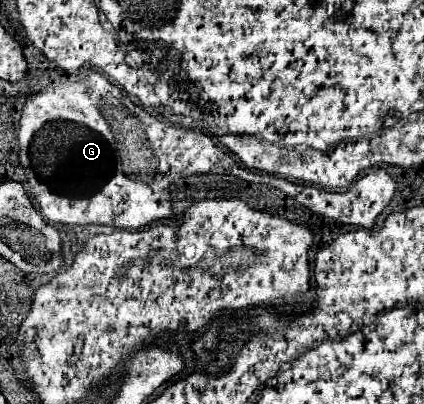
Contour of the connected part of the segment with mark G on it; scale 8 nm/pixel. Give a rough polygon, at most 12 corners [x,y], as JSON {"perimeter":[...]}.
{"perimeter":[[103,74],[27,96],[21,166],[51,224],[173,220],[193,174],[373,228],[375,168],[335,194],[245,170]]}

